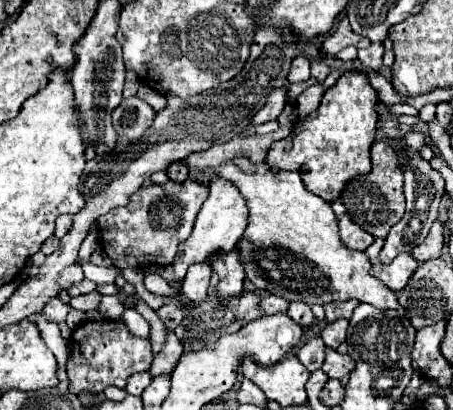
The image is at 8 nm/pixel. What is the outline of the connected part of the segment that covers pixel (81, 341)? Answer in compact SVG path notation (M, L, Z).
M84 321L74 329L70 339L70 359L68 359L68 379L70 393L102 393L108 385L126 387L126 379L134 373L148 371L152 363L152 349L148 339L132 335L122 321Z

